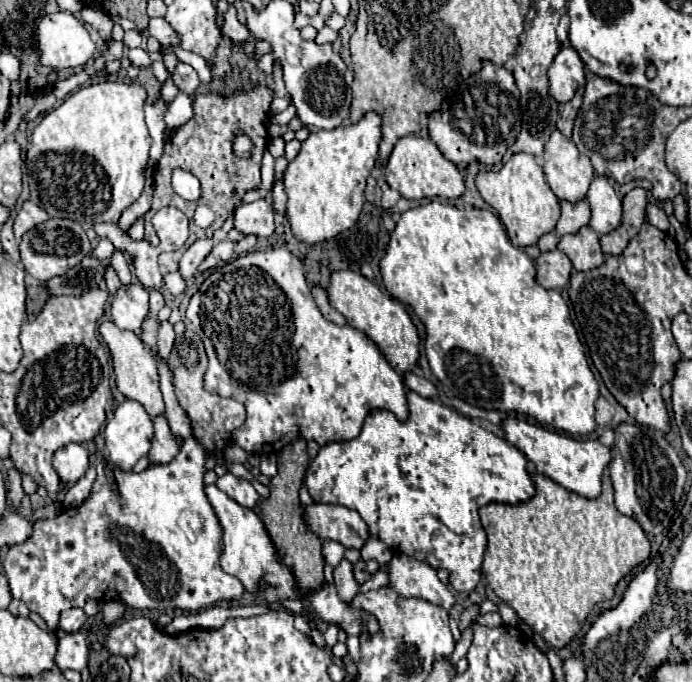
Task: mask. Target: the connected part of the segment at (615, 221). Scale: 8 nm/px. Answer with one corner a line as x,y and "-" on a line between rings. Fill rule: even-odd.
595,176
589,192
587,202
591,206
591,222
589,226
599,234
609,234
621,226
621,198
617,196
613,184
605,176

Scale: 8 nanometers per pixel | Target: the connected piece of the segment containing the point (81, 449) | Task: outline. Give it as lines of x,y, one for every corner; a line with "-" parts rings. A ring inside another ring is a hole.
67,444
55,452
53,466
65,484
75,484
81,476
85,476
89,464
87,458
89,452
83,444

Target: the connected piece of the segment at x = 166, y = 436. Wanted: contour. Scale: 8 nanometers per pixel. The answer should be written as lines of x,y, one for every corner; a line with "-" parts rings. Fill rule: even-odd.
157,416
153,418
155,424
155,436
151,440
151,450
149,450
149,464
167,464
171,462
177,452
179,452
179,444
177,438
169,432
167,420
165,416

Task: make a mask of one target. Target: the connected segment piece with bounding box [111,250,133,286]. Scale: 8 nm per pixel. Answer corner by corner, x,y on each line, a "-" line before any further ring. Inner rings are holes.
115,250
113,252
113,268
115,268
115,272
117,272
117,276
119,276
119,280
121,280
121,284
131,284
131,280
133,280
133,276
131,276
131,266
129,266
129,262
127,262
127,258
125,258
125,254
121,252
121,250

